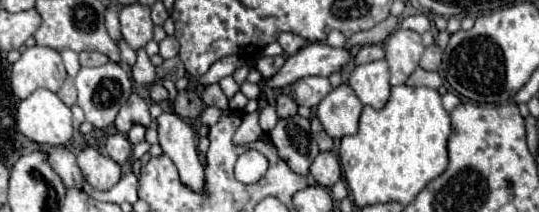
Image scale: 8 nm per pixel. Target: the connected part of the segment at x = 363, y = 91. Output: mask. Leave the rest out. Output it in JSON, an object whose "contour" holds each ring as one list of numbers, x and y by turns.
{"contour":[[371,61,357,65,349,75,349,87,363,105,383,109,389,99,389,67,385,61]]}

